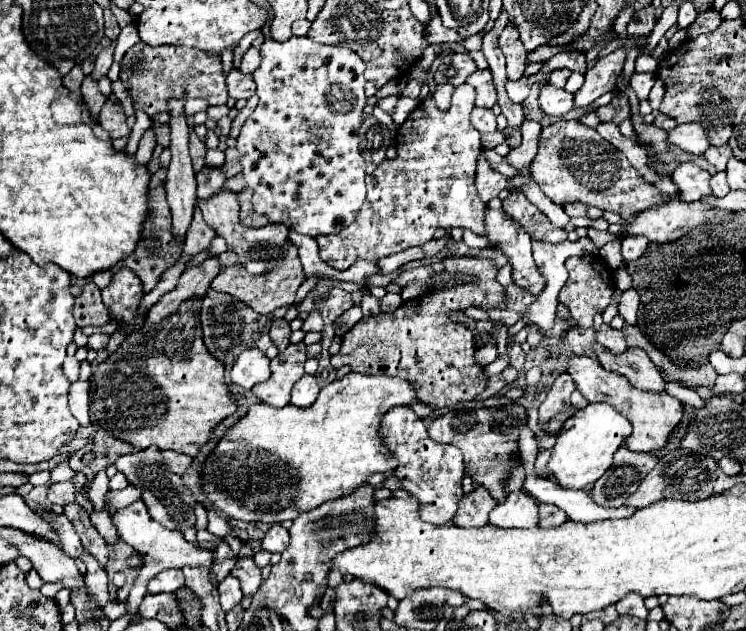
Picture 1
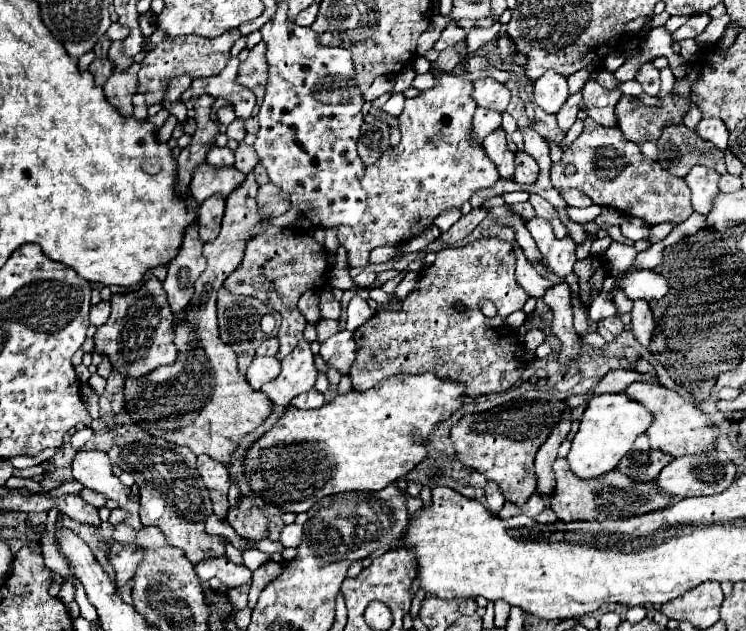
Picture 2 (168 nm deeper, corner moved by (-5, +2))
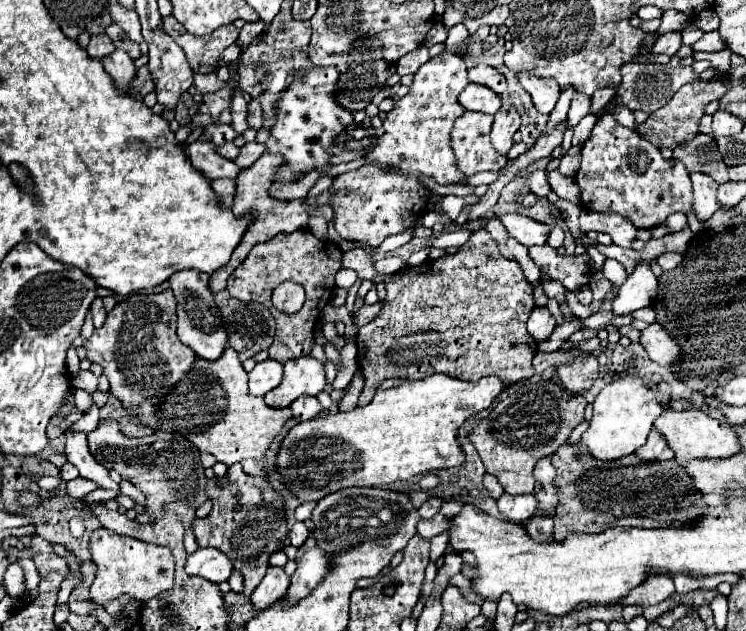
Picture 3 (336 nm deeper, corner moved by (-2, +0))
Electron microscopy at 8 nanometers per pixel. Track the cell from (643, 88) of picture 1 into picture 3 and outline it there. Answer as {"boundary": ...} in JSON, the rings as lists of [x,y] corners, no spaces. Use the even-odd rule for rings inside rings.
{"boundary":[[[634,63],[634,65],[624,65],[622,69],[622,85],[616,91],[616,101],[624,107],[628,107],[630,111],[642,109],[646,113],[654,113],[656,109],[660,109],[662,105],[666,105],[674,93],[686,83],[696,81],[698,77],[694,75],[692,67],[682,67],[682,65],[660,65],[660,63]]]}

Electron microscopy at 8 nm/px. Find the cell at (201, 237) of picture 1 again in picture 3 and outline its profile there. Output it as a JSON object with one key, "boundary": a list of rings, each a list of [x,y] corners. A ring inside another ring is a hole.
{"boundary":[[[214,179],[212,189],[218,193],[224,207],[232,205],[232,199],[234,199],[234,193],[236,193],[236,181],[234,179]]]}

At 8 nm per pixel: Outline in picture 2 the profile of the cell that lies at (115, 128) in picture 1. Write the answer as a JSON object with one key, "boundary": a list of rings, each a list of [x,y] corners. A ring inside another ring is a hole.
{"boundary":[[[113,73],[103,91],[105,91],[105,97],[107,101],[119,111],[119,115],[123,117],[131,117],[133,115],[133,103],[131,103],[131,97],[133,93],[137,91],[137,83],[135,83],[137,77],[133,75],[127,75],[127,73]]]}

